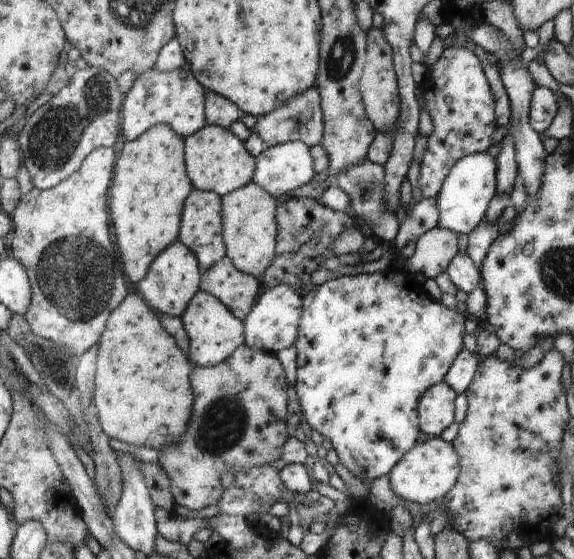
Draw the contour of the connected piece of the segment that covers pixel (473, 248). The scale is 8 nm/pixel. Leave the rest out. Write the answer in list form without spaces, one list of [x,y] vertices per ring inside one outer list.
[[[499,217],[495,222],[482,220],[475,230],[468,234],[467,255],[473,260],[477,268],[481,268],[481,262],[491,244],[495,242],[497,236],[511,229],[511,223],[503,222]]]

